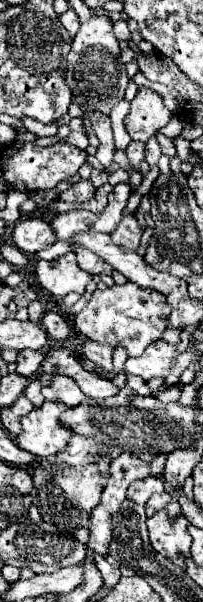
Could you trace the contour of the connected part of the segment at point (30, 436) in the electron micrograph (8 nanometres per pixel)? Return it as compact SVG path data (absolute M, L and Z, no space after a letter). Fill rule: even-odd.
M46 400L42 406L28 412L28 416L22 416L22 434L18 436L18 446L38 458L64 450L74 434L60 424L60 412L64 410L68 410L66 404Z

